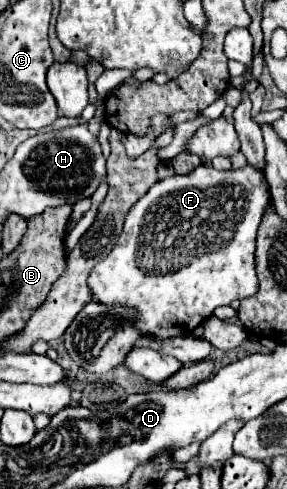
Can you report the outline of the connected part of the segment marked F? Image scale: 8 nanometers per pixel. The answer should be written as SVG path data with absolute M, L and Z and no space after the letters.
M200 165L192 173L170 175L170 177L156 181L148 189L148 193L126 215L124 231L122 231L116 247L110 251L110 255L106 259L96 263L96 267L92 269L92 273L88 277L88 287L90 287L94 301L108 305L108 307L120 305L120 307L134 309L134 317L132 317L134 329L138 333L142 333L144 337L166 339L166 337L190 335L198 325L202 325L214 313L216 307L230 305L234 299L246 299L258 291L258 277L256 277L256 269L254 269L254 249L256 249L256 231L258 231L258 225L262 221L262 213L264 213L264 207L268 205L268 201L270 201L268 183L266 183L264 175L254 171L254 167L250 167L250 165L246 165L244 169L238 169L238 171L232 171L232 169L230 171L216 171L212 165Z

